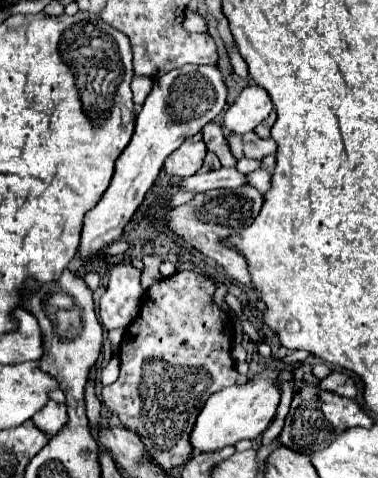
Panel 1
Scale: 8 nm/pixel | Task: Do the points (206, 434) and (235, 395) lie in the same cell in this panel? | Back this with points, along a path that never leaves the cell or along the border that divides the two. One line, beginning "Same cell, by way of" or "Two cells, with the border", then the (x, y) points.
Same cell, by way of (212, 417)

